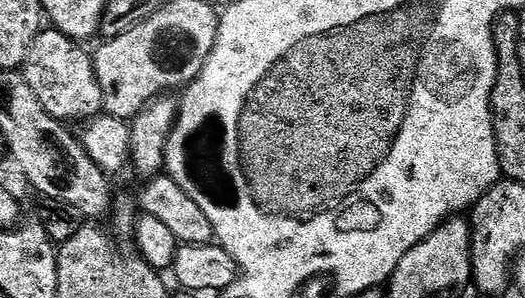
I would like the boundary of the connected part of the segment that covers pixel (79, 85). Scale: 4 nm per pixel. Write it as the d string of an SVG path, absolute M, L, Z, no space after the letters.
M49 27L38 33L31 43L31 51L23 66L27 83L31 83L31 91L35 91L39 103L43 103L47 112L62 123L84 122L98 116L103 109L93 57L81 49L84 48L78 42L63 35L58 29Z

